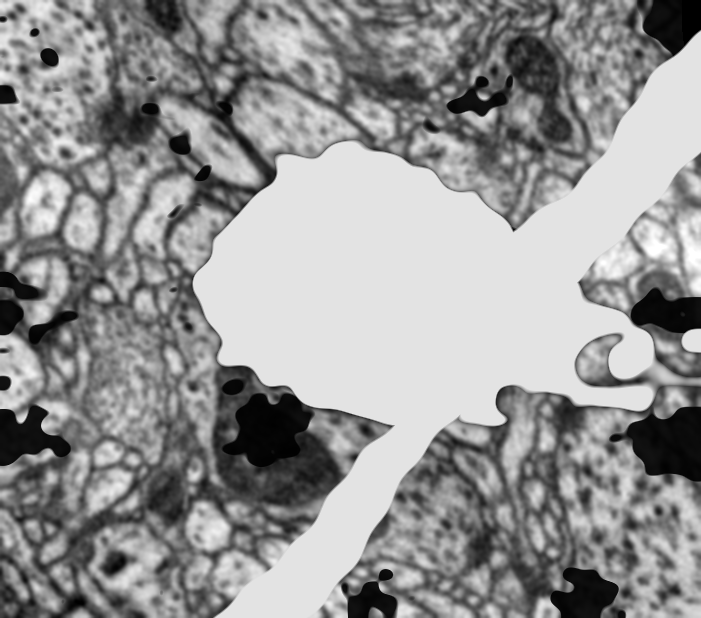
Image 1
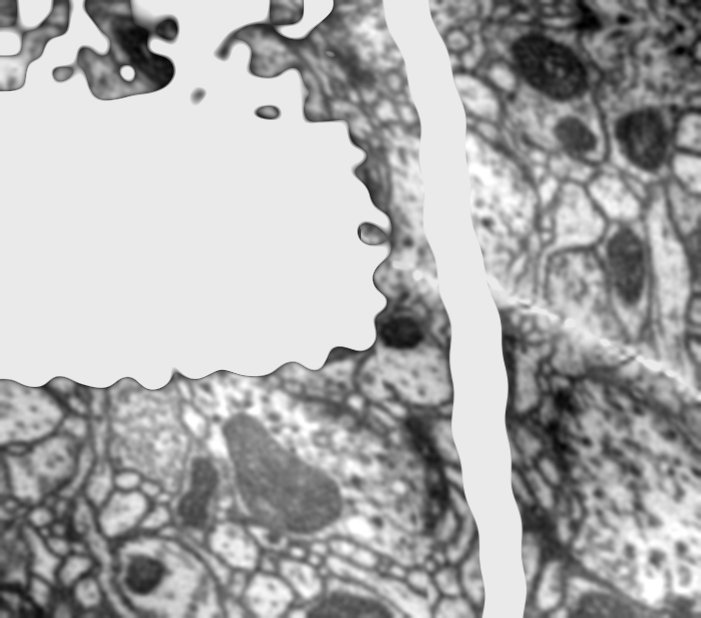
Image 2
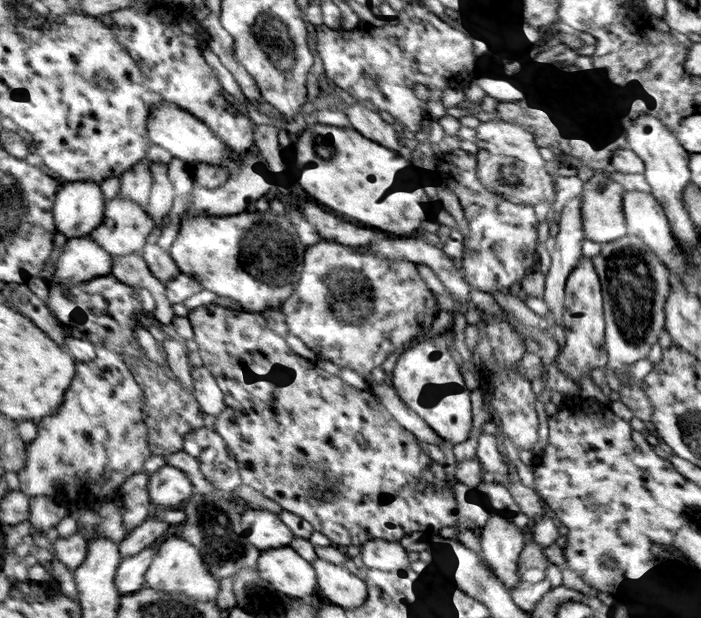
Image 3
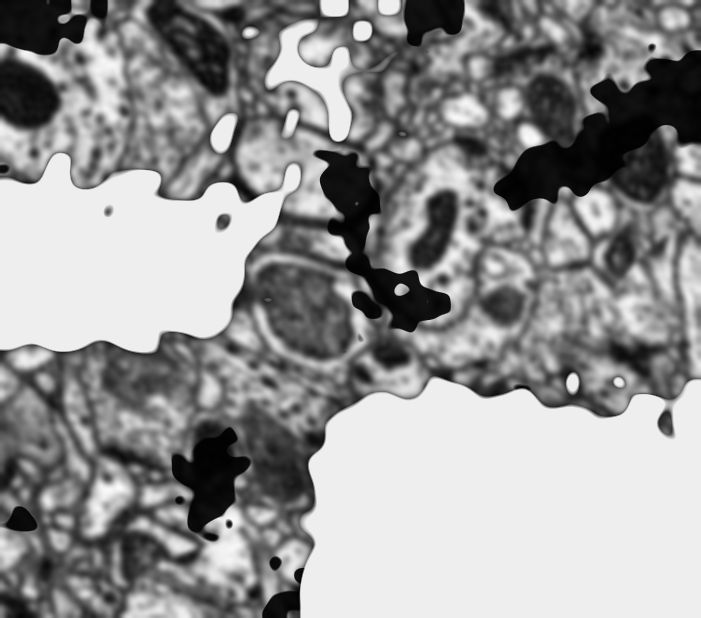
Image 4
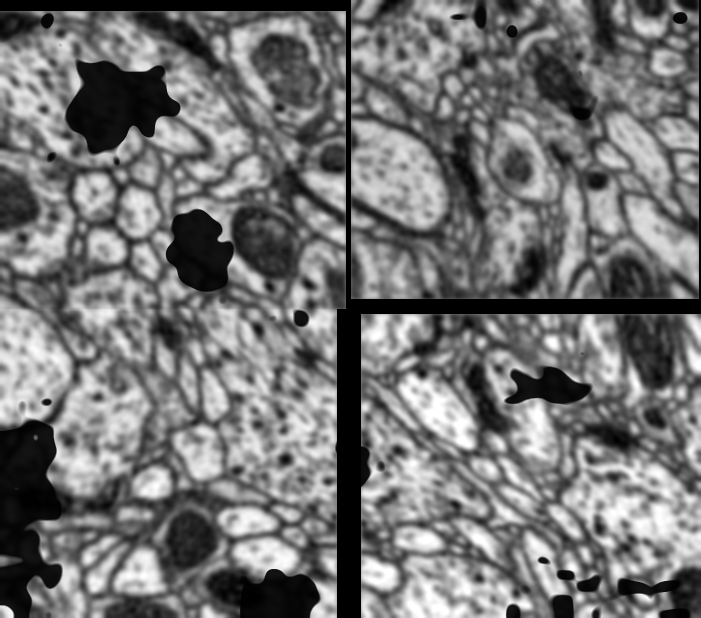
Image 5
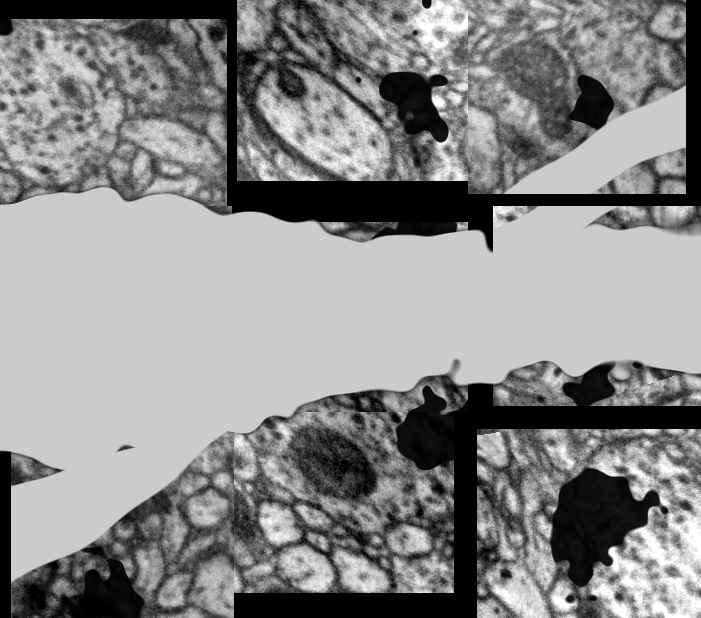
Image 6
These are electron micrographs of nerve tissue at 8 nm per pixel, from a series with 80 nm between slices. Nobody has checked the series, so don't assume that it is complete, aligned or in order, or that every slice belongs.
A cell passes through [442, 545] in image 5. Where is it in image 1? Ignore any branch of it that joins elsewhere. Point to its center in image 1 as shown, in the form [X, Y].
[401, 576]

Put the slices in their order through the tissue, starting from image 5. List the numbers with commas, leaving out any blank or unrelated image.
5, 3, 6, 1, 2, 4

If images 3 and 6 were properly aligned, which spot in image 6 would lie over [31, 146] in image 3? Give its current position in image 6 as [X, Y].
[1, 150]

